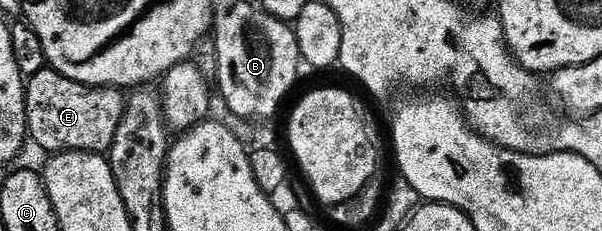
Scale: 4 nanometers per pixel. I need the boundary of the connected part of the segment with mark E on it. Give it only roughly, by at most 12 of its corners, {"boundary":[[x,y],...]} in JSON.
{"boundary":[[43,69],[25,78],[25,128],[44,152],[108,151],[115,86]]}

